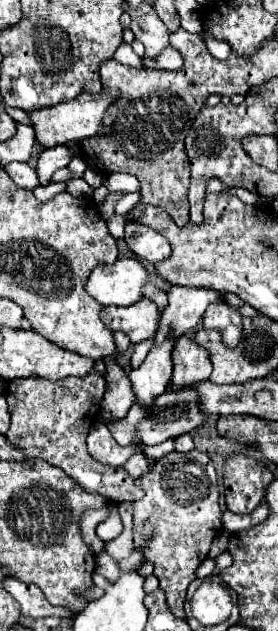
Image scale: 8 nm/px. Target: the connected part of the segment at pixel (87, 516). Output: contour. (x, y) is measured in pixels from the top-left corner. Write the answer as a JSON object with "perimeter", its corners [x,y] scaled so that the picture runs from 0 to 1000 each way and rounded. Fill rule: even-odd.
{"perimeter":[[[381,797],[381,800],[360,803],[360,807],[309,807],[309,810],[295,810],[295,816],[288,816],[295,854],[302,854],[302,861],[309,861],[345,880],[374,870],[374,857],[353,854],[345,835],[353,835],[353,829],[367,829],[367,826],[396,816],[396,810],[403,810],[403,803],[396,803],[396,797]]]}

